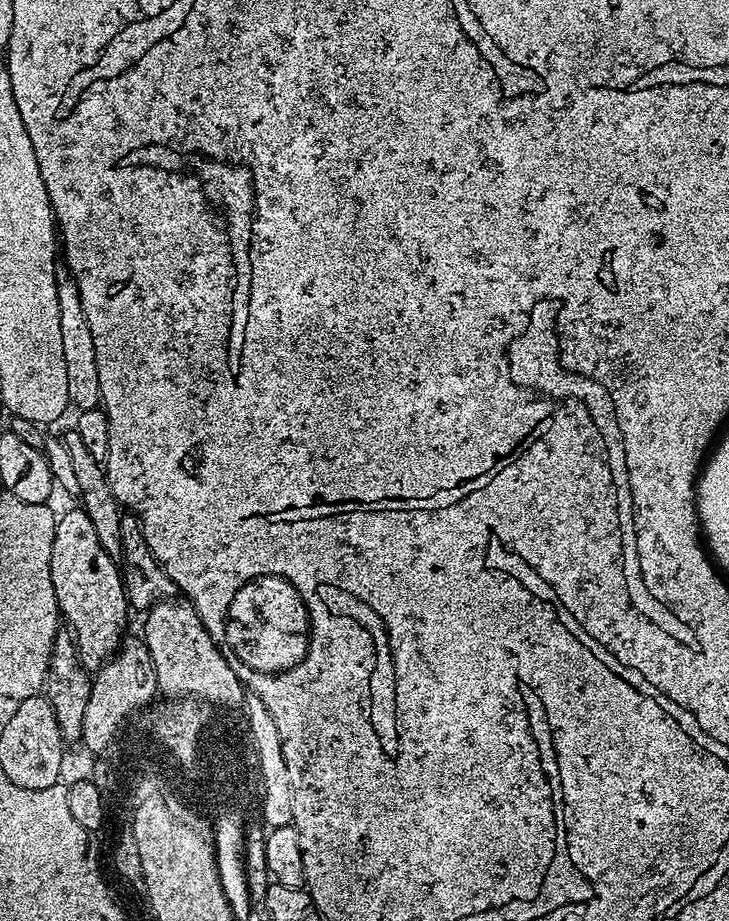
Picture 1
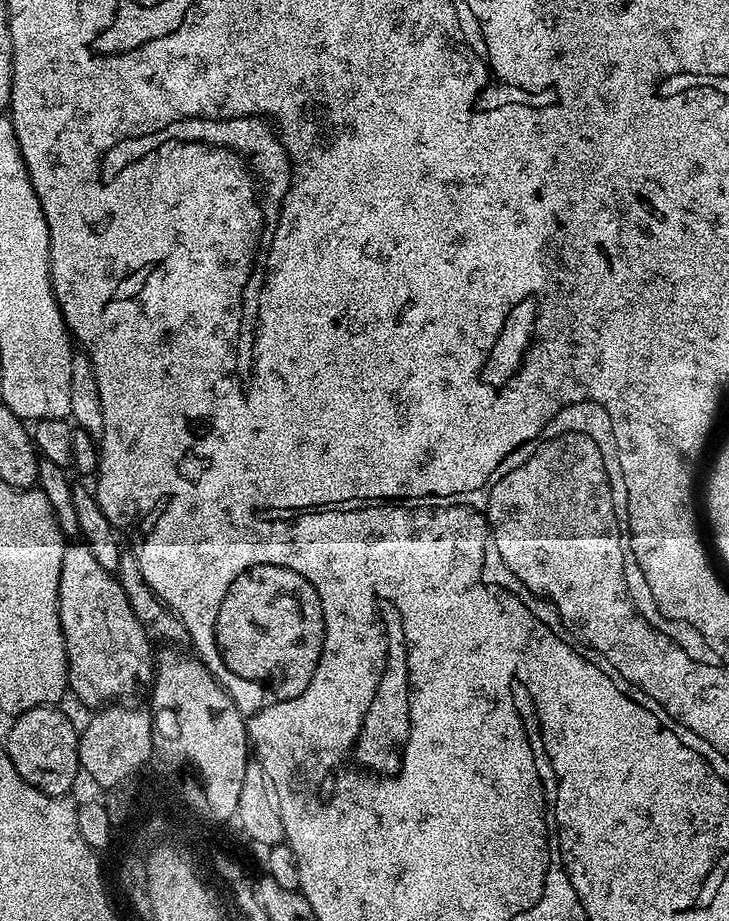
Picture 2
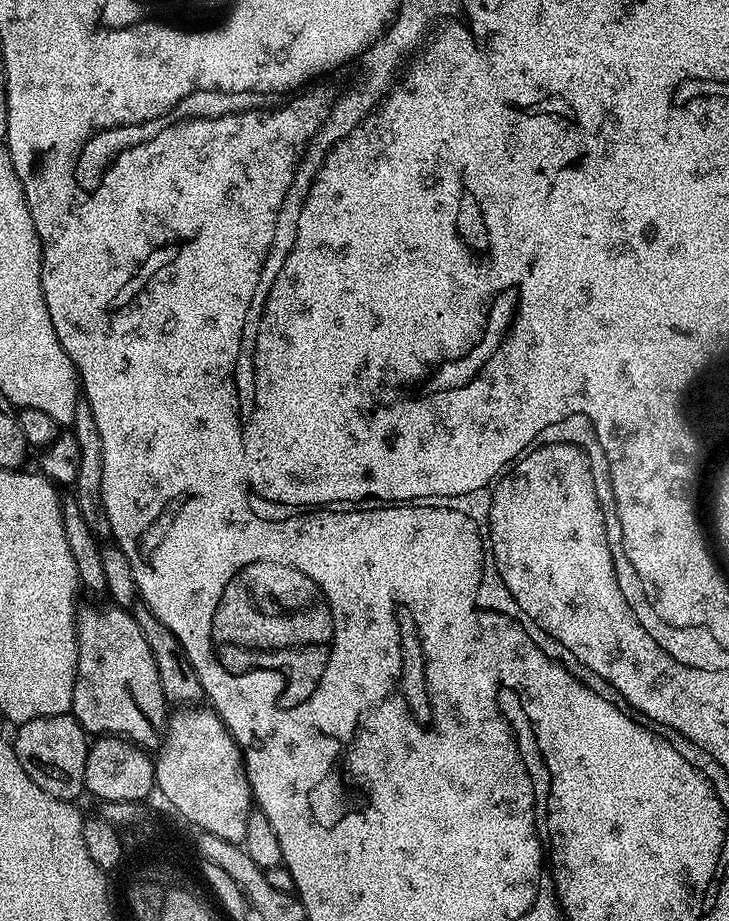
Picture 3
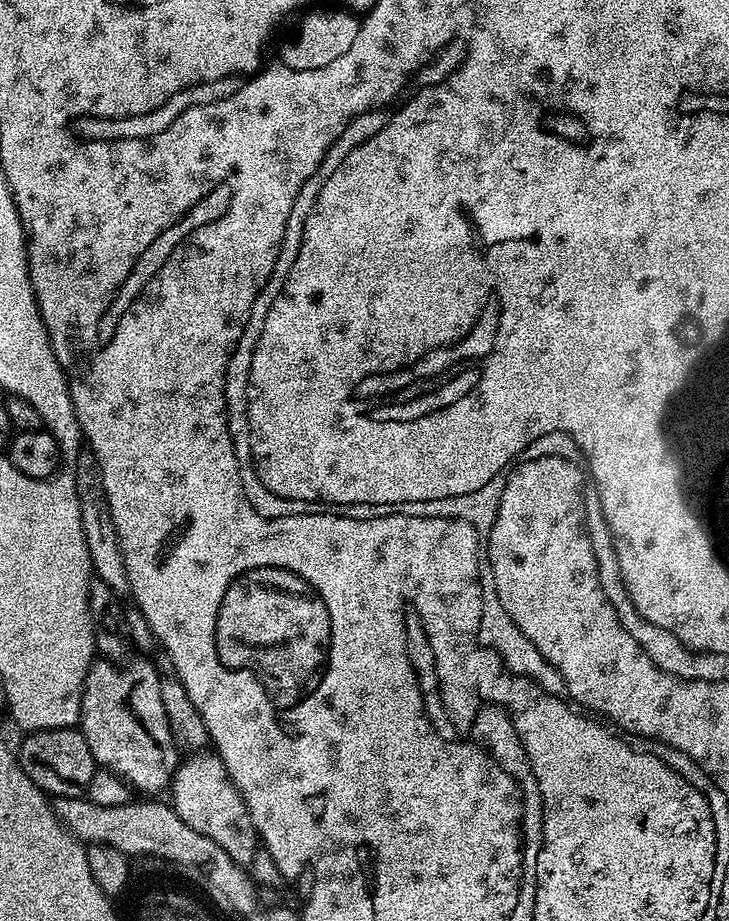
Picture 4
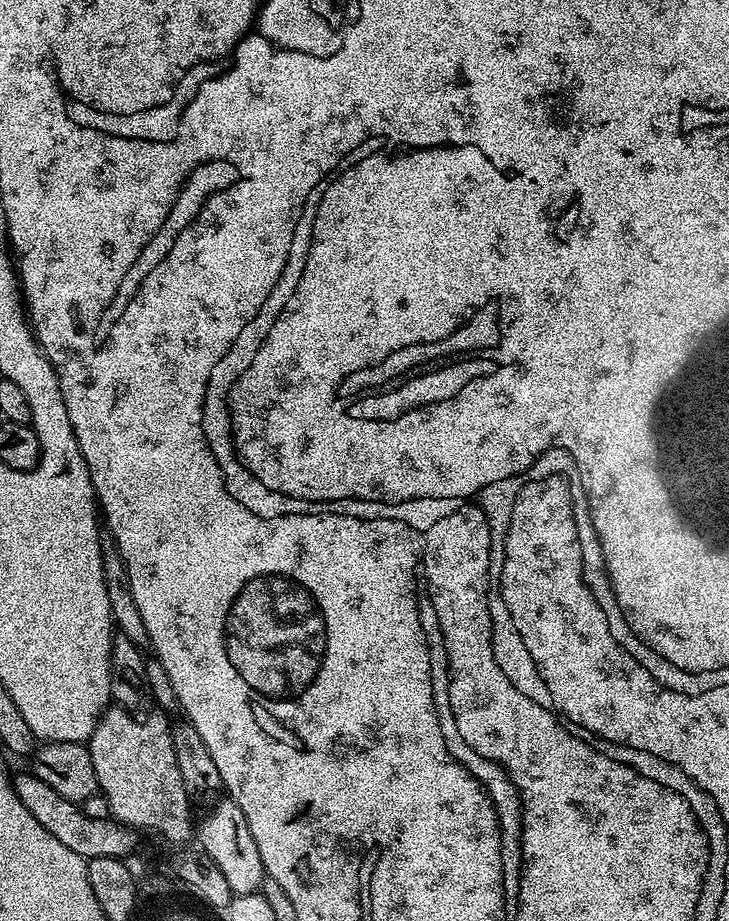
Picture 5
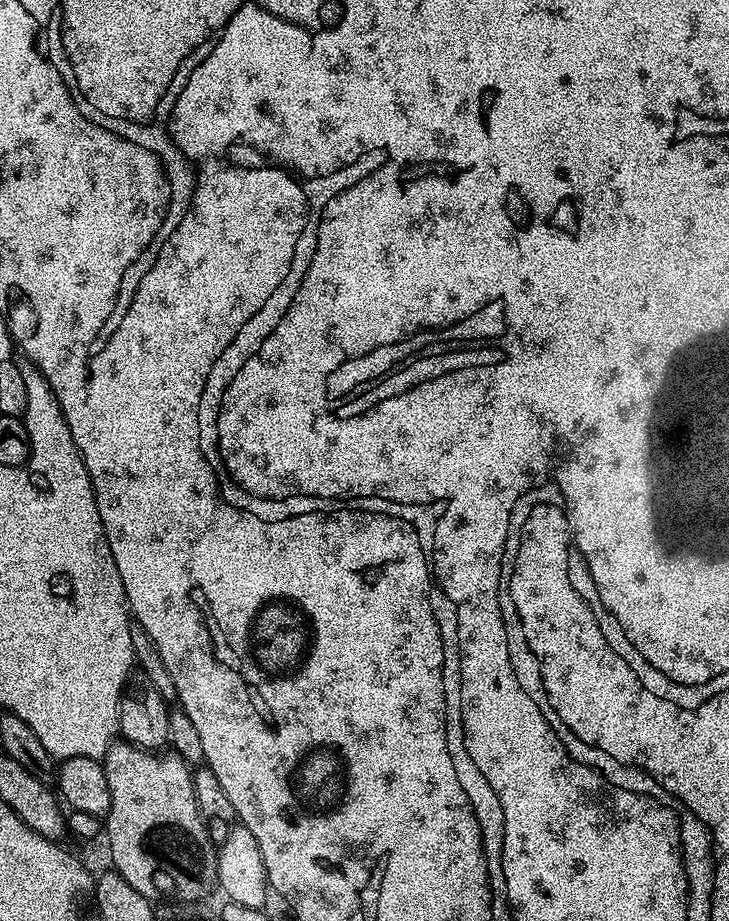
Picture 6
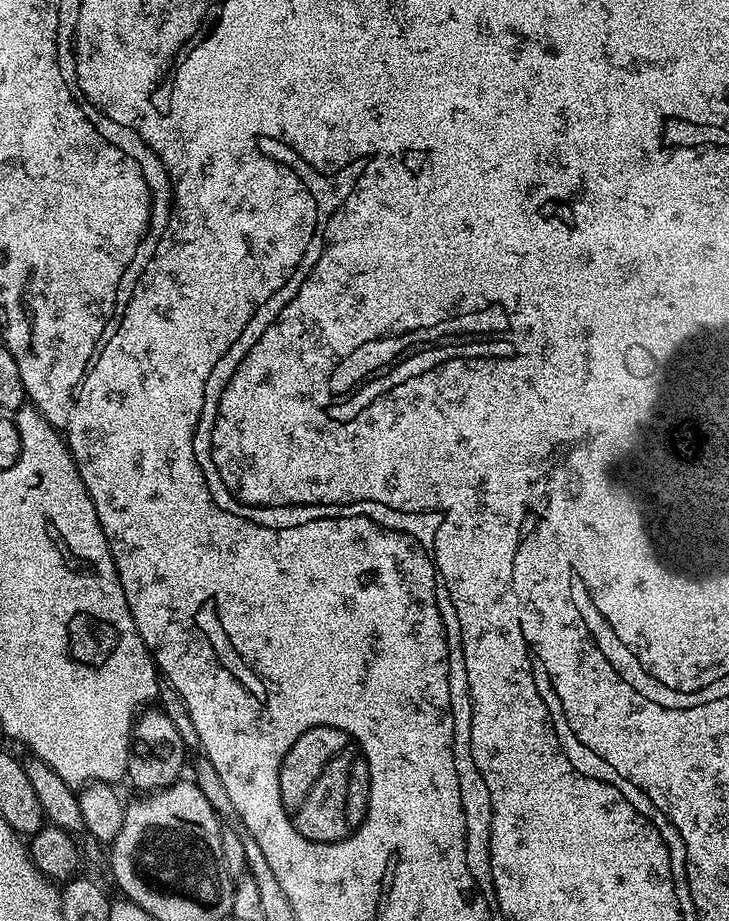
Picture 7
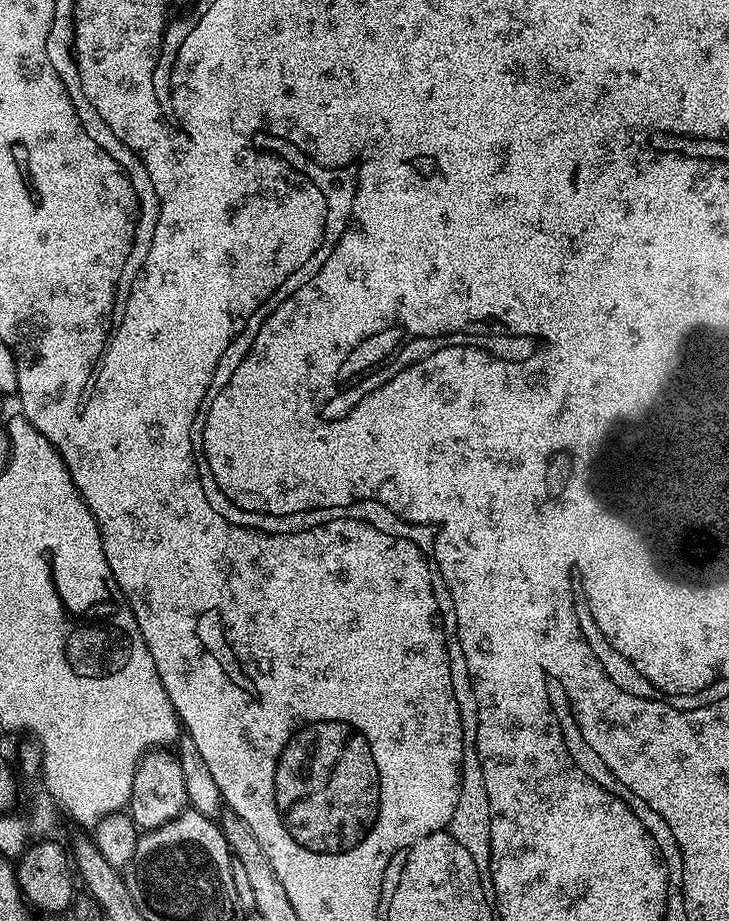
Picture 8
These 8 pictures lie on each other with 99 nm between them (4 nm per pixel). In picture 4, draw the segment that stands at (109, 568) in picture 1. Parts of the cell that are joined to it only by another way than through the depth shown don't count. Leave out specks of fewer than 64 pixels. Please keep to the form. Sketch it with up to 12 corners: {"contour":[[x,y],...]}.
{"contour":[[93,659],[78,727],[148,798],[178,749],[151,659]]}

